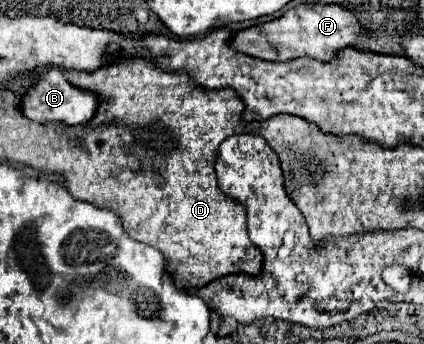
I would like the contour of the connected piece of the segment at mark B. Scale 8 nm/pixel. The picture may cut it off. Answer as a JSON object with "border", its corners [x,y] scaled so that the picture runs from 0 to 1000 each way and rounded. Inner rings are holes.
{"border":[[[132,198],[104,209],[61,267],[61,279],[47,297],[47,326],[66,343],[66,349],[85,349],[85,355],[146,355],[156,366],[189,366],[189,360],[208,360],[212,343],[226,326],[226,267],[208,267],[208,262],[189,262],[175,244],[165,244],[151,215]]]}

